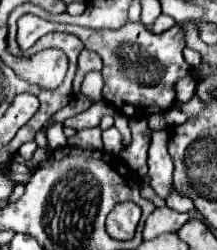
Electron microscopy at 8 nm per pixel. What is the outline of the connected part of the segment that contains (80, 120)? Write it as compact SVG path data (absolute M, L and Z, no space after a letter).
M95 103L95 105L91 105L87 111L83 111L83 113L75 115L75 117L67 119L67 121L65 121L65 127L73 127L73 129L77 129L77 131L97 127L97 125L99 125L99 119L101 119L107 111L109 111L107 103Z

